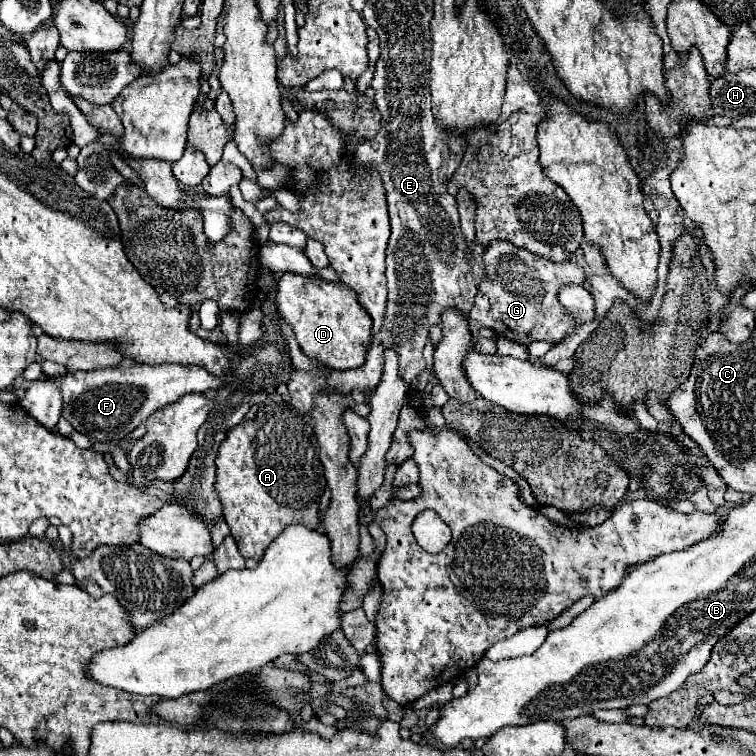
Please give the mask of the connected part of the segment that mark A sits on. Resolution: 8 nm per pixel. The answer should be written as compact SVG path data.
M273 400L261 406L253 420L231 428L221 442L215 464L215 488L223 504L223 518L245 558L261 560L271 540L291 524L319 528L319 498L327 486L323 466L317 456L311 420L291 404Z

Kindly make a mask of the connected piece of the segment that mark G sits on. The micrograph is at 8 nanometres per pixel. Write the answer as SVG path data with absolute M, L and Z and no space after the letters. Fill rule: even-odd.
M493 240L489 248L483 254L483 266L485 266L485 280L479 284L479 292L475 296L475 306L469 312L469 330L475 334L481 328L489 328L495 334L513 340L517 344L529 346L535 340L545 340L545 342L561 342L563 338L569 336L573 330L573 318L565 312L561 302L557 300L557 294L561 288L569 284L579 284L583 286L587 282L587 274L583 266L577 262L565 260L565 262L551 262L545 260L537 254L531 254L525 248L517 248L507 240Z

